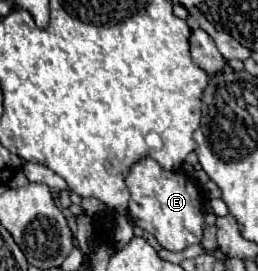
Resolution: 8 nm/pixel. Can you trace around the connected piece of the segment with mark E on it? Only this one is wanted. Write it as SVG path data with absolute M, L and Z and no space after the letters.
M142 157L130 169L126 177L130 199L130 217L134 225L142 227L158 239L158 243L168 251L182 251L194 243L202 241L204 233L204 197L200 187L184 173L174 173L162 169L154 159Z

